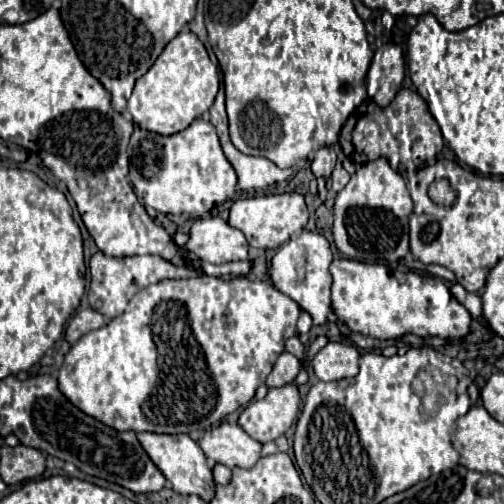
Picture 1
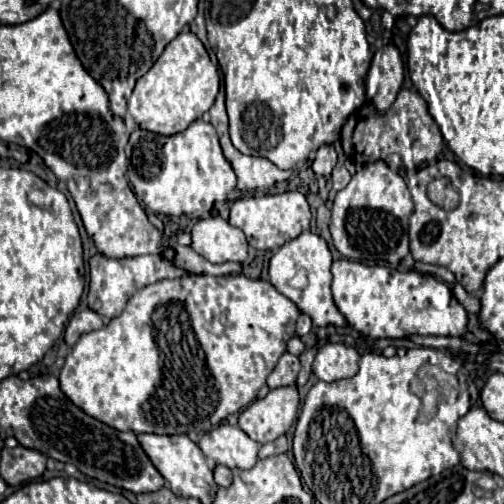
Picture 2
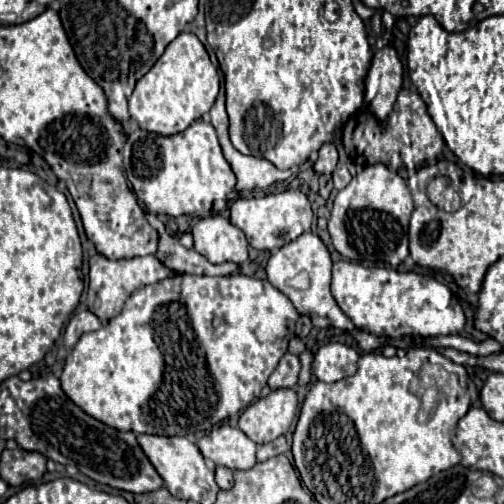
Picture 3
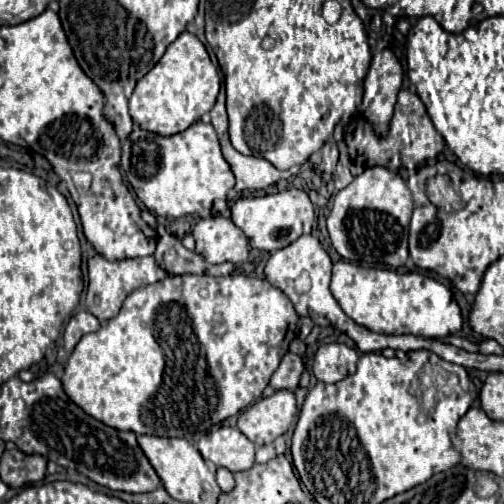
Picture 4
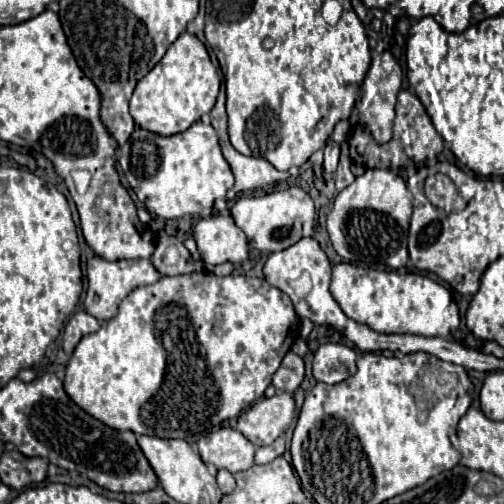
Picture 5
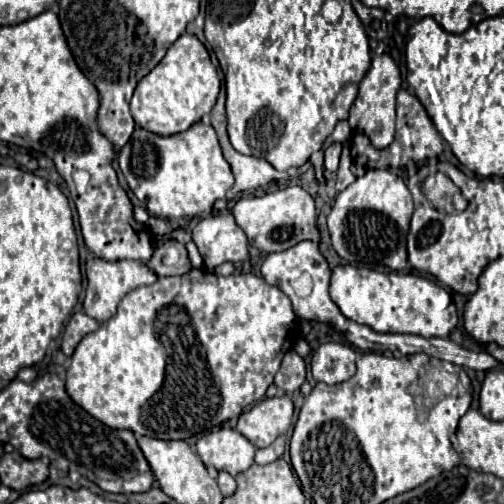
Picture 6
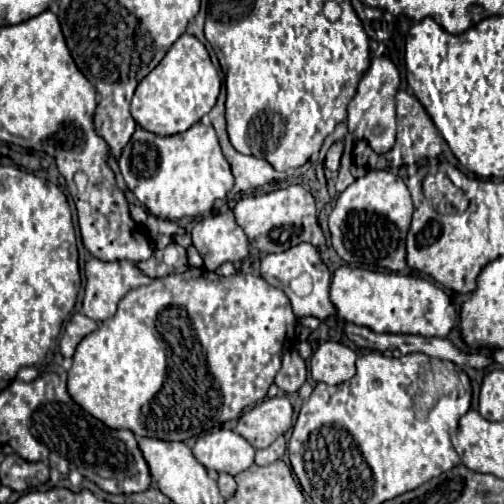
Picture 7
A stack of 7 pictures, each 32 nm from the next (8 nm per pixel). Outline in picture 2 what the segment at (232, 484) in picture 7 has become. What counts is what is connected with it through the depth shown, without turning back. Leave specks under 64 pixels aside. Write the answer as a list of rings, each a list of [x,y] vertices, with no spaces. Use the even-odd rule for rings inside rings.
[[[216,466],[214,468],[214,482],[218,484],[218,486],[228,486],[228,484],[232,484],[232,472],[230,472],[230,468],[226,468],[226,466]]]

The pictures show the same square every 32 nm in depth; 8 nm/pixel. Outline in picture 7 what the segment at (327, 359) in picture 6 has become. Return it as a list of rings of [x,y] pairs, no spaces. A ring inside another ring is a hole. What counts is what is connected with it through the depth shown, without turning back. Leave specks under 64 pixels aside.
[[[325,342],[312,354],[312,378],[328,386],[342,384],[356,374],[357,357],[356,351],[341,342]]]

